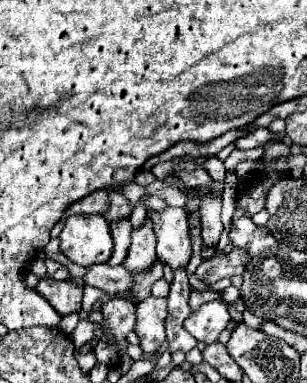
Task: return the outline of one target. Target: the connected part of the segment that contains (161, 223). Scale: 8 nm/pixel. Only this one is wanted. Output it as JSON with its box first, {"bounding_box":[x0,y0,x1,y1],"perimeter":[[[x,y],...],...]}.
{"bounding_box":[147,207,191,269],"perimeter":[[[167,207],[163,211],[151,211],[147,219],[153,223],[159,259],[165,261],[171,269],[187,267],[191,259],[187,211],[177,207]]]}

